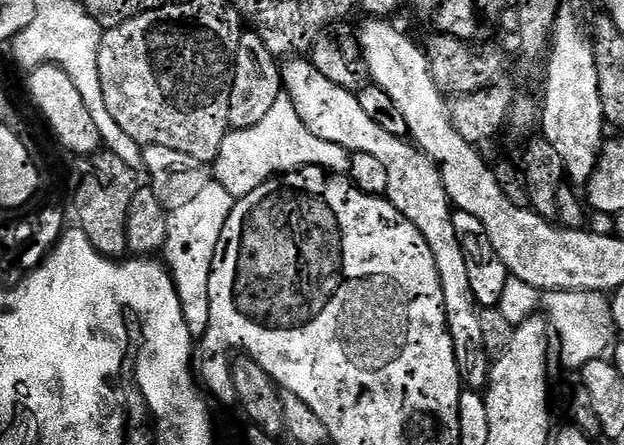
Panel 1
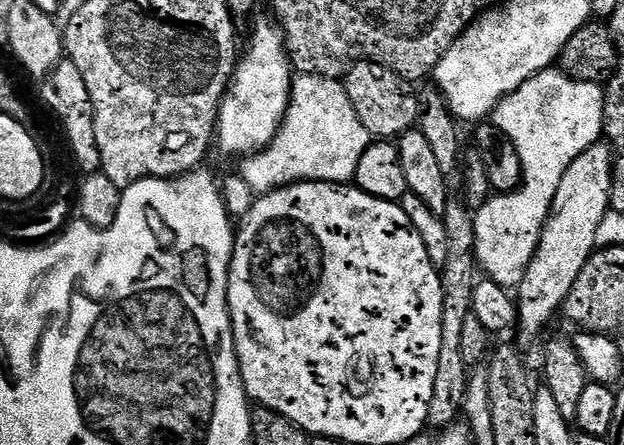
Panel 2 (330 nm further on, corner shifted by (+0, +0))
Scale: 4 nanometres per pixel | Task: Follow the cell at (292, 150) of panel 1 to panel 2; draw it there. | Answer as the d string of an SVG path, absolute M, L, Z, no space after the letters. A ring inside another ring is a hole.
M300 74L292 81L288 109L276 137L261 152L254 152L247 157L241 163L244 165L238 168L238 172L256 194L275 192L278 188L286 188L290 184L299 184L306 180L321 180L327 184L348 184L355 181L358 162L369 143L370 137L366 126L358 122L358 114L354 114L354 106L350 106L350 98L343 83L325 76Z

